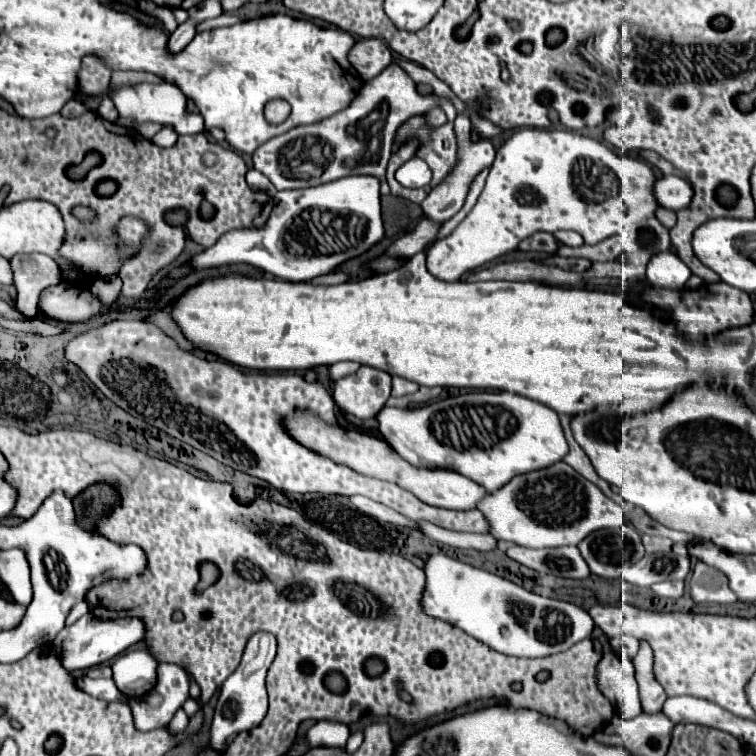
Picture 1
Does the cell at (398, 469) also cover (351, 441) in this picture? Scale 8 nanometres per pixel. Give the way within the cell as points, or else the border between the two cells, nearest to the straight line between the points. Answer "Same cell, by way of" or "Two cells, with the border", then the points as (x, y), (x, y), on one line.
Same cell, by way of (371, 461)

